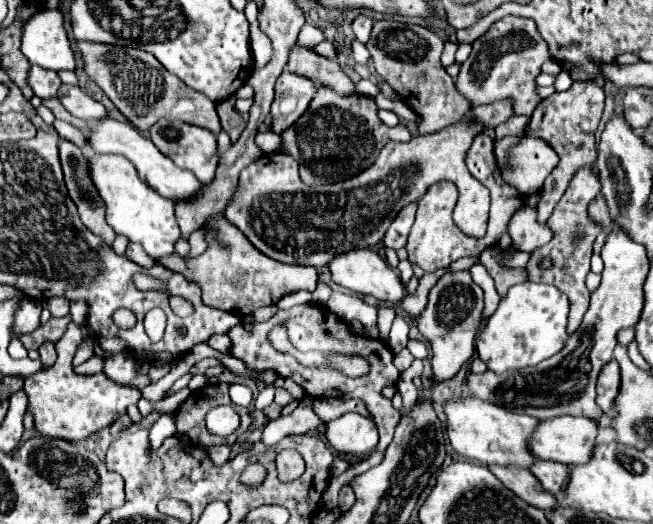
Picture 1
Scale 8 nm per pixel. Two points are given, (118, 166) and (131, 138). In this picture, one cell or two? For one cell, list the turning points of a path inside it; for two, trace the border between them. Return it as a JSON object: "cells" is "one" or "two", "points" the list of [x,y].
{"cells":"two","points":[[90,152],[123,155],[132,162],[142,181],[145,181],[162,197],[175,202]]}

